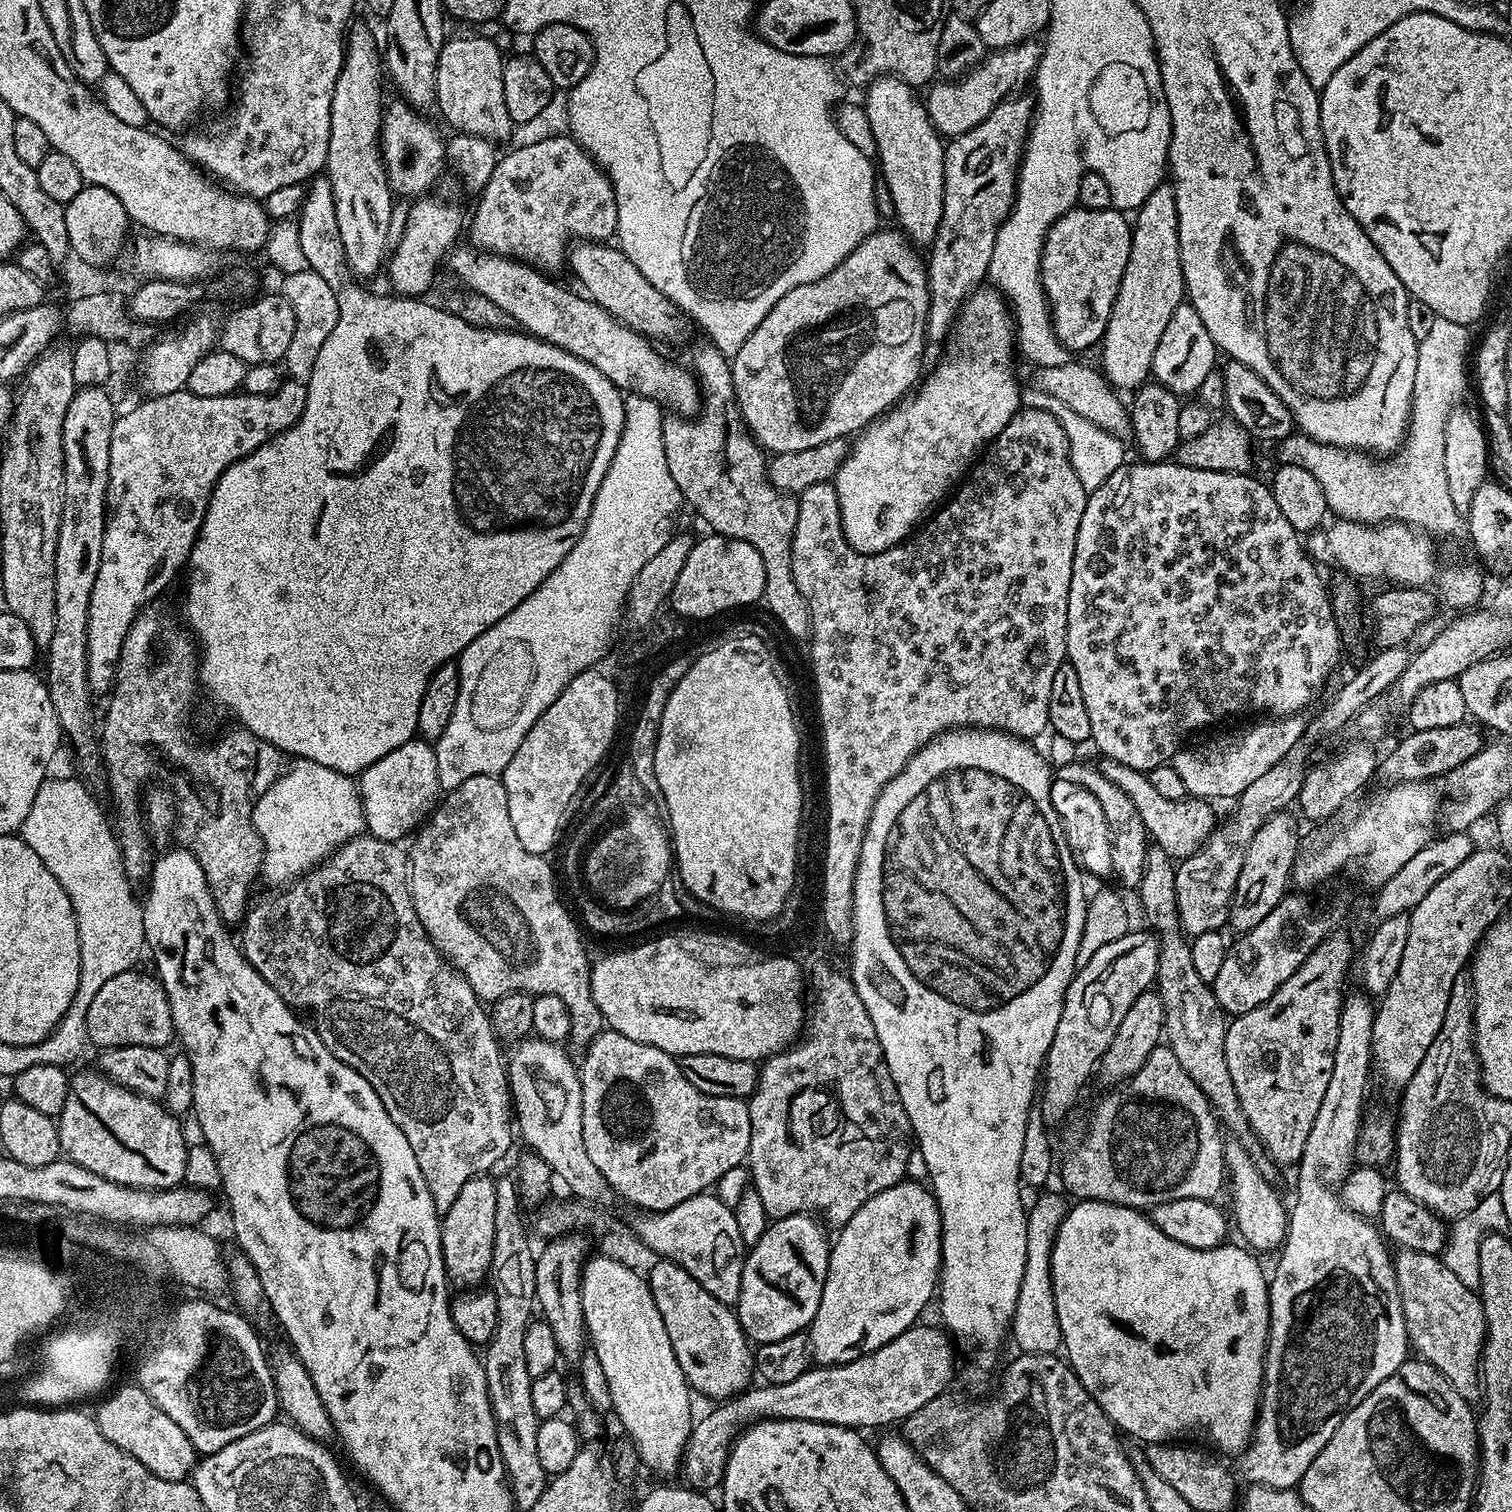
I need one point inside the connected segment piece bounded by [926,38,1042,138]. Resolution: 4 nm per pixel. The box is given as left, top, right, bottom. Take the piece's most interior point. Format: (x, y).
(955, 108)

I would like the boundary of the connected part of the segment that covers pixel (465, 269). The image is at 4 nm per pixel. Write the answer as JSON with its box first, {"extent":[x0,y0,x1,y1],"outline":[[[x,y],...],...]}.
{"extent":[446,246,702,417],"outline":[[[475,246],[460,247],[453,247],[446,260],[446,264],[452,267],[453,274],[460,279],[457,281],[463,287],[469,288],[471,292],[482,294],[482,298],[490,298],[490,302],[496,303],[501,310],[506,310],[506,314],[510,314],[513,325],[519,326],[530,336],[537,336],[539,340],[544,340],[547,344],[558,346],[590,362],[590,366],[602,370],[602,374],[606,374],[606,378],[610,378],[610,382],[614,382],[616,387],[625,393],[633,392],[636,396],[657,400],[658,403],[665,404],[665,406],[660,406],[683,416],[693,417],[699,413],[702,397],[695,375],[683,363],[680,365],[667,360],[656,349],[659,347],[647,336],[642,336],[632,328],[627,328],[606,310],[602,310],[602,306],[585,298],[579,291],[571,292],[570,289],[555,284],[552,281],[555,279],[551,275],[541,272],[539,268],[533,268],[531,264],[525,264],[522,260],[514,260],[510,256],[499,256],[497,252],[482,252]]]}

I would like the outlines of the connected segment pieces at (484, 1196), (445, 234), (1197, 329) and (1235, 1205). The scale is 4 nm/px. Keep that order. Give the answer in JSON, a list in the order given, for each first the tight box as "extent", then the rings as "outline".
[{"extent":[440,1174,496,1286],"outline":[[[488,1174],[470,1178],[450,1210],[441,1215],[440,1249],[443,1252],[444,1270],[453,1285],[476,1286],[479,1280],[487,1281],[492,1270],[494,1254],[494,1190],[496,1180]]]},{"extent":[386,198,466,298],"outline":[[[420,198],[413,203],[416,205],[409,210],[408,217],[404,220],[400,241],[397,242],[396,249],[394,244],[386,260],[388,280],[392,283],[391,291],[401,296],[420,298],[433,287],[435,280],[432,279],[436,276],[436,267],[442,264],[450,249],[459,241],[456,239],[459,238],[460,232],[462,236],[462,229],[466,224],[466,216],[458,209],[432,199]]]},{"extent":[1152,302,1218,394],"outline":[[[1185,302],[1178,306],[1178,310],[1174,310],[1170,323],[1166,325],[1162,339],[1158,342],[1158,350],[1154,350],[1152,376],[1155,383],[1166,386],[1172,392],[1196,394],[1199,393],[1202,382],[1206,382],[1206,374],[1210,374],[1217,367],[1216,356],[1218,357],[1216,343],[1206,331],[1202,318],[1198,318],[1198,310]]]},{"extent":[1224,1138,1289,1254],"outline":[[[1232,1138],[1224,1145],[1224,1171],[1226,1173],[1226,1184],[1230,1189],[1232,1187],[1232,1212],[1230,1208],[1230,1216],[1234,1221],[1234,1228],[1240,1231],[1239,1239],[1243,1241],[1245,1245],[1253,1253],[1261,1254],[1260,1252],[1272,1252],[1275,1253],[1277,1249],[1284,1243],[1285,1236],[1288,1235],[1288,1214],[1289,1209],[1284,1208],[1284,1204],[1280,1201],[1280,1196],[1274,1189],[1268,1185],[1266,1177],[1260,1173],[1257,1157],[1251,1156],[1244,1147],[1240,1145],[1240,1141]]]}]

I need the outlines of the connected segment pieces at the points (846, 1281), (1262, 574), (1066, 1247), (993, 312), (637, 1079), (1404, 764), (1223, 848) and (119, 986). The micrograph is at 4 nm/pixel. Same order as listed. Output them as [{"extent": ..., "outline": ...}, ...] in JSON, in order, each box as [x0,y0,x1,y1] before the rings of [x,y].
[{"extent":[807,1178,942,1365],"outline":[[[908,1178],[874,1194],[856,1211],[854,1218],[847,1220],[844,1227],[835,1233],[828,1254],[822,1302],[818,1302],[818,1314],[814,1314],[807,1329],[812,1358],[817,1365],[854,1362],[854,1358],[862,1358],[886,1346],[886,1342],[913,1327],[921,1319],[920,1310],[931,1300],[933,1303],[942,1263],[942,1222],[935,1196],[921,1184],[915,1184]]]},{"extent":[1066,462,1342,774],"outline":[[[1125,462],[1121,468],[1114,470],[1114,474],[1110,474],[1110,478],[1106,478],[1106,482],[1102,482],[1102,486],[1098,486],[1094,491],[1088,493],[1086,510],[1082,510],[1082,522],[1078,526],[1078,538],[1074,546],[1074,566],[1070,574],[1070,598],[1068,600],[1076,600],[1076,596],[1080,596],[1080,604],[1084,604],[1084,608],[1076,608],[1076,612],[1067,610],[1066,642],[1068,643],[1068,654],[1066,660],[1067,663],[1074,666],[1074,674],[1078,674],[1082,699],[1086,702],[1086,714],[1090,718],[1091,743],[1100,747],[1101,753],[1099,755],[1114,762],[1122,762],[1122,766],[1130,766],[1134,770],[1147,774],[1150,770],[1169,763],[1172,757],[1185,747],[1186,741],[1189,739],[1187,736],[1191,732],[1196,732],[1199,728],[1208,728],[1211,724],[1218,723],[1219,720],[1228,720],[1231,716],[1244,716],[1247,712],[1268,712],[1264,714],[1272,718],[1303,713],[1305,711],[1303,708],[1323,690],[1324,683],[1331,678],[1332,671],[1335,670],[1336,663],[1340,660],[1340,644],[1342,645],[1342,633],[1339,626],[1336,625],[1336,616],[1332,612],[1330,588],[1327,583],[1324,585],[1319,571],[1321,572],[1321,569],[1306,551],[1306,544],[1301,533],[1296,532],[1294,526],[1290,526],[1290,522],[1286,522],[1282,510],[1278,510],[1278,502],[1274,502],[1271,487],[1267,483],[1259,484],[1252,477],[1252,474],[1202,470],[1201,468],[1191,468],[1179,462],[1173,462],[1173,464]]]},{"extent":[1052,1200,1270,1454],"outline":[[[1082,1200],[1071,1205],[1070,1211],[1066,1214],[1066,1218],[1058,1230],[1052,1251],[1052,1281],[1054,1282],[1054,1300],[1058,1310],[1058,1326],[1062,1330],[1062,1352],[1066,1357],[1066,1362],[1082,1382],[1082,1386],[1095,1398],[1100,1409],[1108,1415],[1109,1420],[1121,1433],[1129,1432],[1134,1439],[1144,1440],[1145,1445],[1209,1440],[1217,1448],[1217,1450],[1215,1449],[1217,1453],[1236,1452],[1235,1454],[1240,1454],[1248,1447],[1248,1441],[1252,1439],[1252,1430],[1256,1427],[1256,1410],[1260,1406],[1260,1389],[1264,1386],[1264,1355],[1268,1345],[1268,1323],[1270,1322],[1270,1310],[1268,1309],[1269,1277],[1266,1272],[1264,1276],[1263,1266],[1256,1261],[1259,1259],[1247,1247],[1241,1246],[1239,1243],[1236,1243],[1237,1245],[1232,1243],[1225,1242],[1219,1244],[1217,1248],[1191,1248],[1185,1244],[1174,1242],[1174,1238],[1166,1238],[1166,1234],[1162,1234],[1162,1230],[1158,1230],[1158,1226],[1154,1226],[1154,1222],[1143,1211],[1128,1208],[1125,1204],[1111,1204],[1101,1200]]]},{"extent":[834,286,1022,556],"outline":[[[981,286],[977,288],[976,291],[969,294],[964,305],[960,307],[960,312],[956,315],[956,322],[952,325],[950,339],[947,341],[943,351],[944,350],[944,357],[941,358],[940,365],[938,365],[929,376],[927,373],[927,375],[923,377],[922,383],[907,397],[907,399],[889,408],[879,420],[873,420],[867,428],[863,429],[863,431],[855,437],[855,440],[857,439],[856,444],[854,440],[854,443],[849,447],[848,457],[842,461],[840,469],[838,469],[835,474],[834,483],[836,486],[836,493],[838,494],[838,506],[842,514],[842,530],[844,531],[844,536],[848,539],[849,546],[856,552],[865,552],[867,556],[873,556],[876,552],[885,552],[886,549],[893,548],[896,544],[903,544],[905,540],[909,539],[914,532],[912,524],[917,523],[916,525],[919,525],[921,521],[923,521],[925,517],[927,517],[929,513],[931,513],[933,509],[935,509],[937,505],[939,505],[941,501],[965,479],[966,473],[973,467],[977,457],[985,451],[987,445],[991,444],[992,441],[996,439],[998,434],[1002,434],[1006,422],[1010,422],[1010,418],[1014,418],[1014,414],[1020,411],[1022,407],[1022,401],[1020,401],[1020,388],[1016,385],[1015,374],[1012,373],[1014,321],[1009,305],[995,287]]]},{"extent":[579,1030,752,1212],"outline":[[[611,1030],[601,1031],[583,1049],[584,1061],[579,1061],[580,1085],[582,1086],[582,1138],[586,1146],[586,1154],[590,1154],[590,1162],[598,1166],[602,1178],[610,1182],[617,1197],[621,1201],[629,1200],[637,1204],[644,1212],[665,1212],[670,1206],[678,1206],[678,1202],[686,1202],[686,1198],[694,1198],[699,1192],[707,1192],[726,1174],[726,1170],[734,1170],[741,1167],[747,1161],[750,1150],[750,1138],[752,1137],[752,1118],[750,1108],[744,1100],[738,1098],[718,1098],[710,1094],[702,1094],[682,1078],[680,1061],[671,1056],[669,1052],[658,1050],[649,1044],[639,1044],[622,1034]]]},{"extent":[1378,722,1486,785],"outline":[[[1465,722],[1454,726],[1442,726],[1438,730],[1412,730],[1407,733],[1388,752],[1388,757],[1381,759],[1378,764],[1379,779],[1384,779],[1385,785],[1401,784],[1402,782],[1414,782],[1415,780],[1431,780],[1443,778],[1450,772],[1455,772],[1461,764],[1465,764],[1474,754],[1478,754],[1486,743],[1485,733],[1475,723]]]},{"extent":[1175,647,1410,937],"outline":[[[1407,647],[1381,648],[1356,674],[1352,675],[1331,698],[1330,702],[1304,725],[1302,738],[1290,746],[1286,758],[1262,778],[1250,782],[1246,790],[1235,801],[1236,809],[1228,821],[1221,823],[1207,840],[1196,849],[1193,856],[1188,856],[1175,865],[1176,870],[1176,905],[1180,908],[1180,926],[1189,937],[1207,932],[1219,932],[1228,924],[1228,915],[1232,909],[1234,890],[1238,886],[1238,874],[1242,874],[1242,862],[1246,862],[1246,850],[1250,846],[1250,838],[1269,820],[1275,812],[1283,812],[1288,803],[1295,801],[1302,790],[1304,775],[1308,773],[1310,761],[1313,759],[1312,747],[1316,743],[1324,743],[1339,728],[1348,725],[1357,713],[1368,704],[1375,703],[1380,695],[1384,695],[1402,678],[1402,670],[1406,670],[1410,659]]]},{"extent":[86,971,176,1050],"outline":[[[140,971],[118,974],[99,988],[89,1012],[86,1013],[86,1034],[93,1049],[150,1046],[164,1050],[169,1047],[168,1043],[173,1043],[176,1027],[170,1014],[166,990],[155,975],[147,976]]]}]

